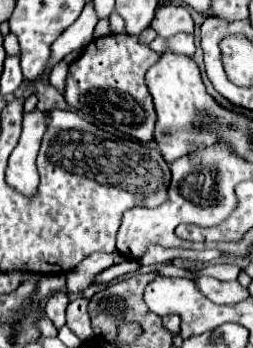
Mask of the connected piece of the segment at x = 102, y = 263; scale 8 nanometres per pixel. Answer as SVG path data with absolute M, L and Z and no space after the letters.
M94 252L90 254L88 258L84 258L70 274L68 274L68 292L70 294L80 294L84 292L92 282L94 278L108 270L110 266L114 264L120 264L124 262L126 258L122 258L122 254L118 252L112 252L112 254L104 254L104 252Z

